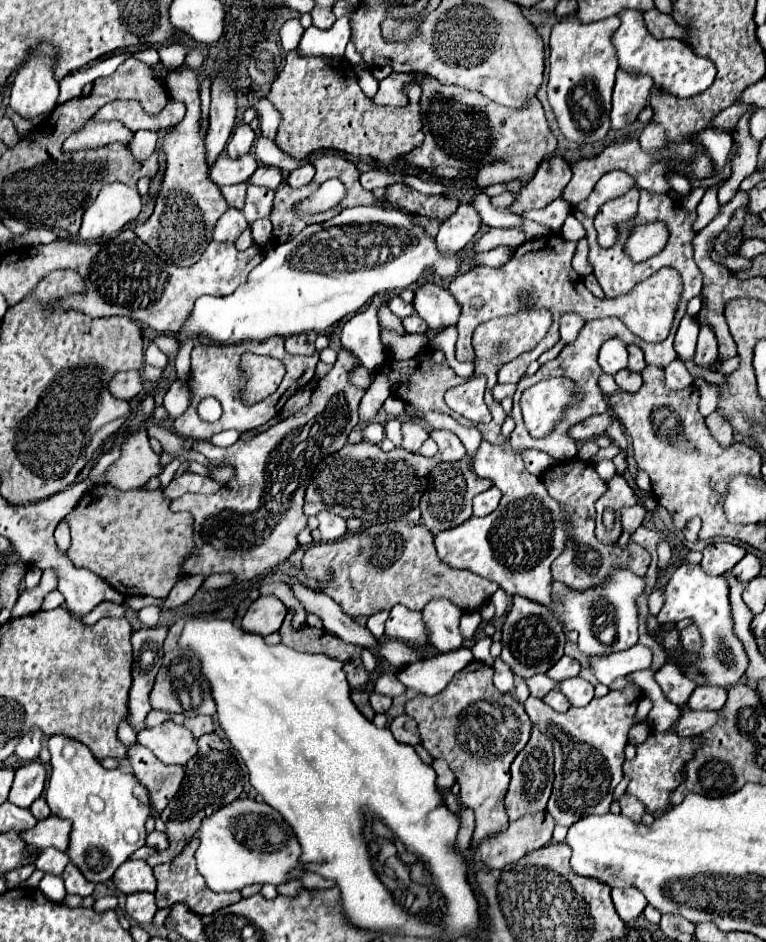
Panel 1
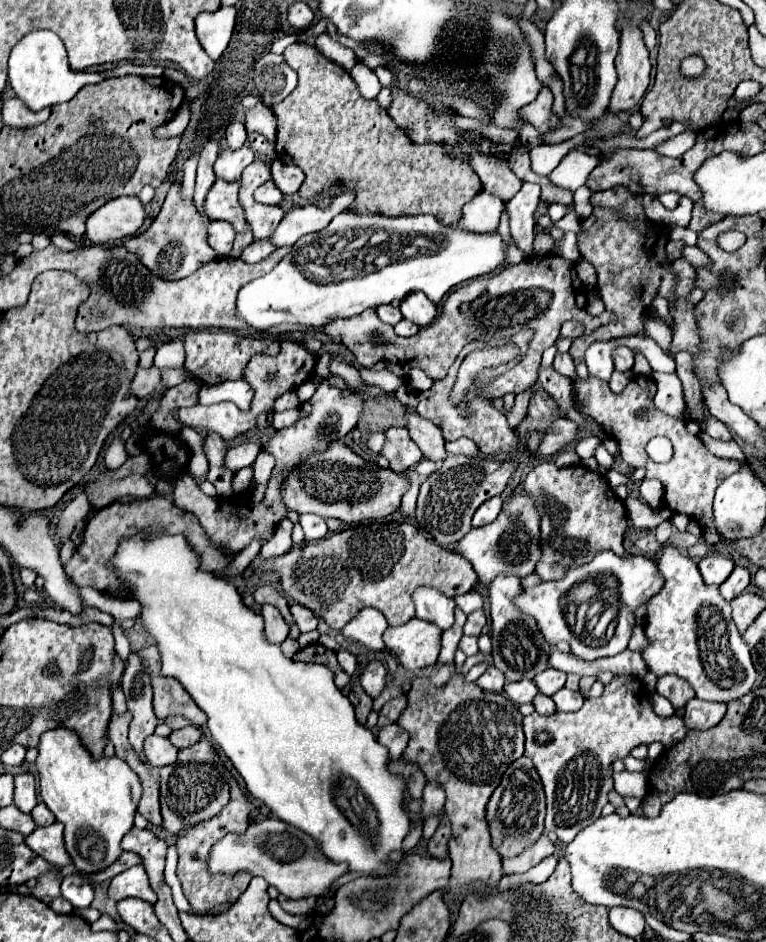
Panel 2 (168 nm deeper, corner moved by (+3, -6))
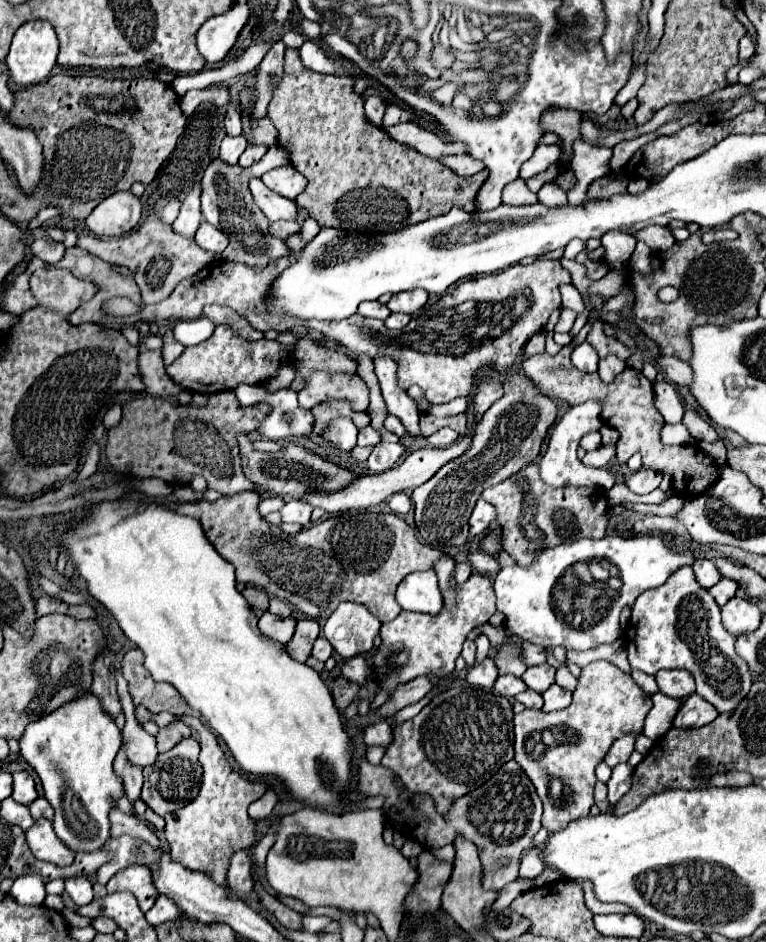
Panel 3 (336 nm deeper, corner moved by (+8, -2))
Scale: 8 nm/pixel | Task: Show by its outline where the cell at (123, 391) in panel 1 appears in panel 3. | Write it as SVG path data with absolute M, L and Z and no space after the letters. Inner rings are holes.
M148 350L140 354L140 374L146 384L146 394L158 398L180 398L182 404L188 404L190 392L184 392L164 370L162 350Z

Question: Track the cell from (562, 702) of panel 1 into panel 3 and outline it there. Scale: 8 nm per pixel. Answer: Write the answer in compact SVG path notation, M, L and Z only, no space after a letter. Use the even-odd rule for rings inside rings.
M524 690L514 700L522 702L526 708L534 708L534 710L540 710L542 708L542 696L538 692L534 692L534 690Z

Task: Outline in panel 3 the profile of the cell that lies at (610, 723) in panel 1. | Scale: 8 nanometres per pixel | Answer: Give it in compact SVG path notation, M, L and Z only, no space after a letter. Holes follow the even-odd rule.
M590 662L578 676L578 686L568 708L558 712L524 710L514 716L514 760L536 786L544 806L542 826L548 832L558 832L566 828L568 822L588 816L594 804L594 768L604 760L614 740L644 728L644 718L650 708L652 698L644 694L628 674L610 662Z

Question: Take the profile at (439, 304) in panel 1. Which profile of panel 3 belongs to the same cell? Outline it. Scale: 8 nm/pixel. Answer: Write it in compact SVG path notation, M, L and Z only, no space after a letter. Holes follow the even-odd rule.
M412 290L412 292L398 292L396 296L390 298L386 304L392 312L402 312L402 314L418 314L428 300L428 292L424 290Z

